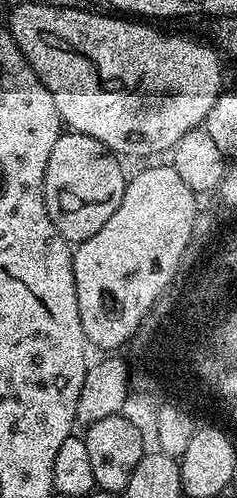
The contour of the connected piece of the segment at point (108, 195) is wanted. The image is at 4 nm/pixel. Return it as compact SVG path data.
M63 132L60 133L57 144L53 144L53 152L49 152L49 164L45 164L45 208L49 212L49 220L53 220L57 232L69 244L89 240L89 236L93 236L93 232L100 230L101 224L105 224L105 220L109 220L109 216L117 212L117 204L121 204L121 196L125 196L129 181L128 175L123 175L119 162L120 159L107 147L93 140L93 136Z

